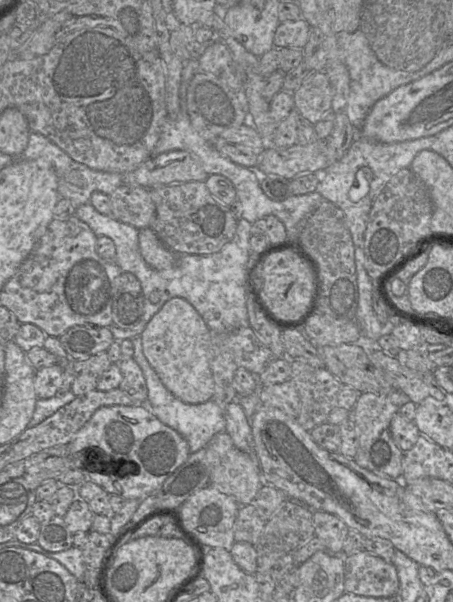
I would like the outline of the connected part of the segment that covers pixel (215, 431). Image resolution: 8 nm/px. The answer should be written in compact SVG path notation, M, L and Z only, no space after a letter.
M141 337L132 339L134 346L133 359L140 366L146 380L148 397L147 401L138 403L154 414L164 425L175 430L188 443L190 453L206 448L211 440L225 431L225 419L223 411L213 401L209 400L200 404L188 404L177 399L161 382L155 370L151 367L143 353Z

